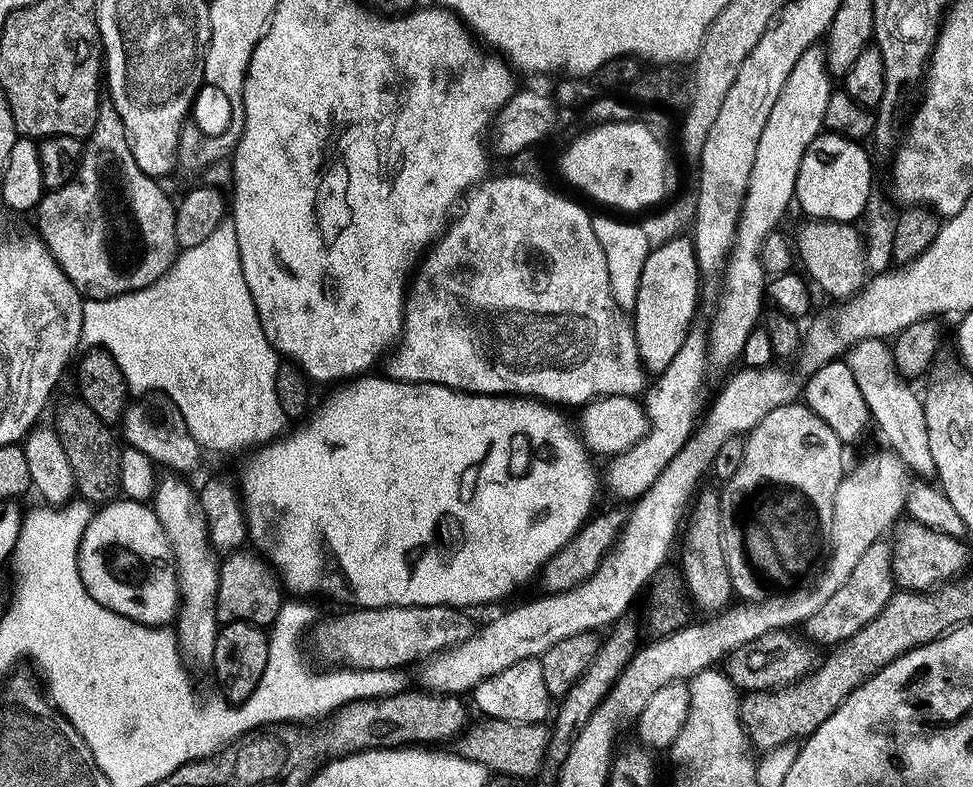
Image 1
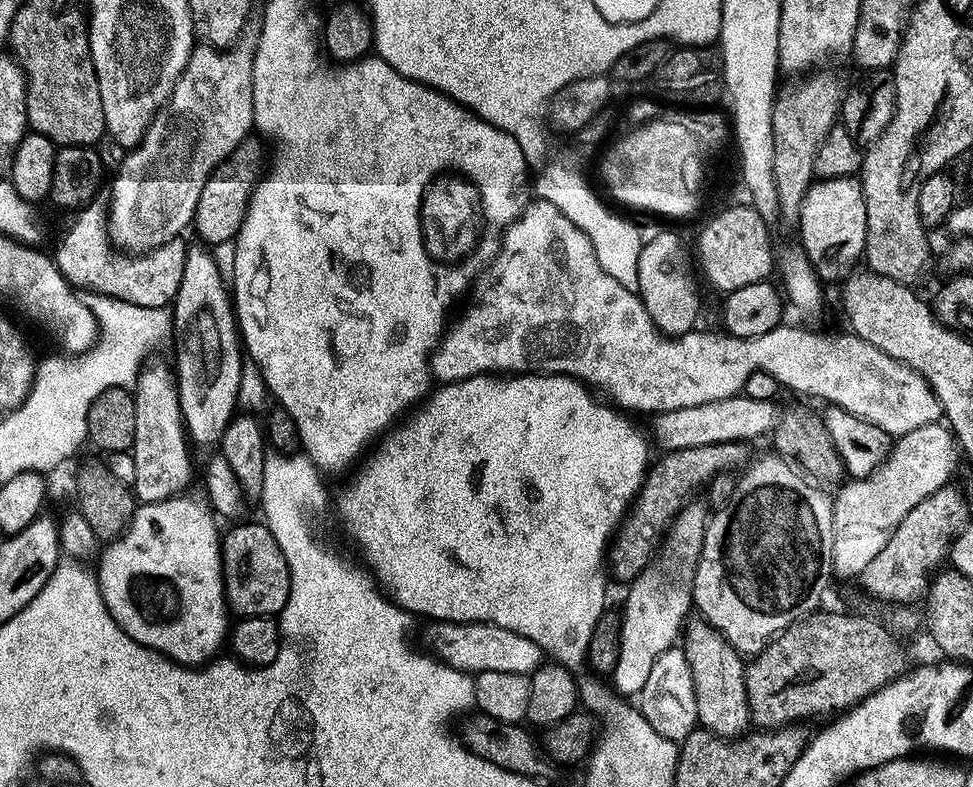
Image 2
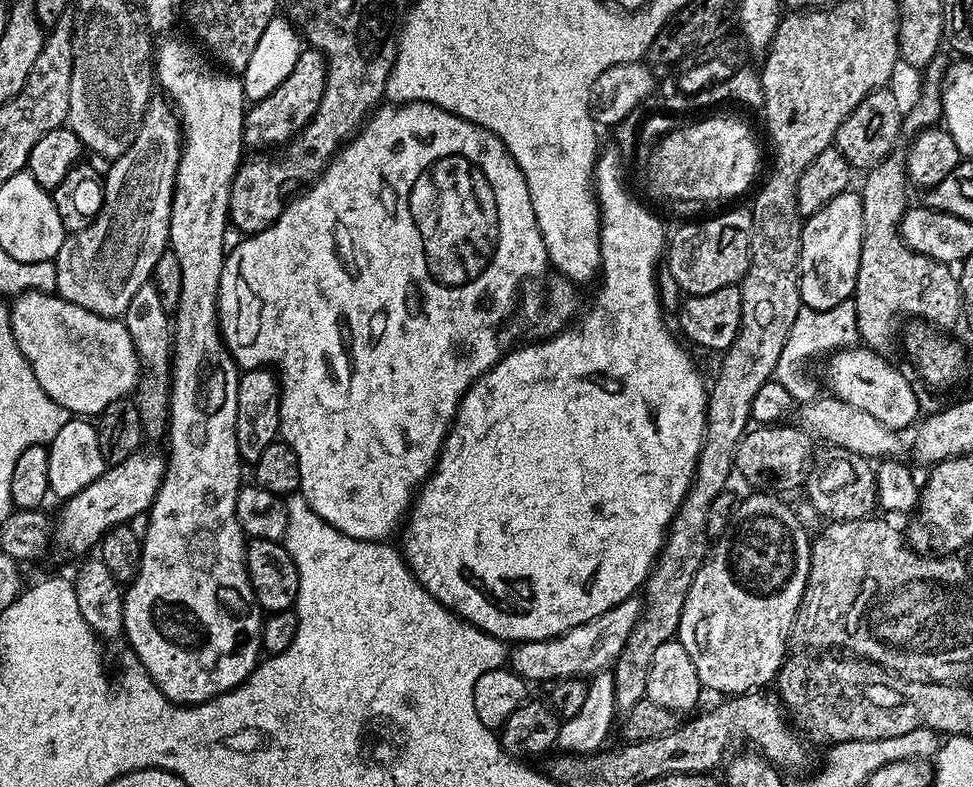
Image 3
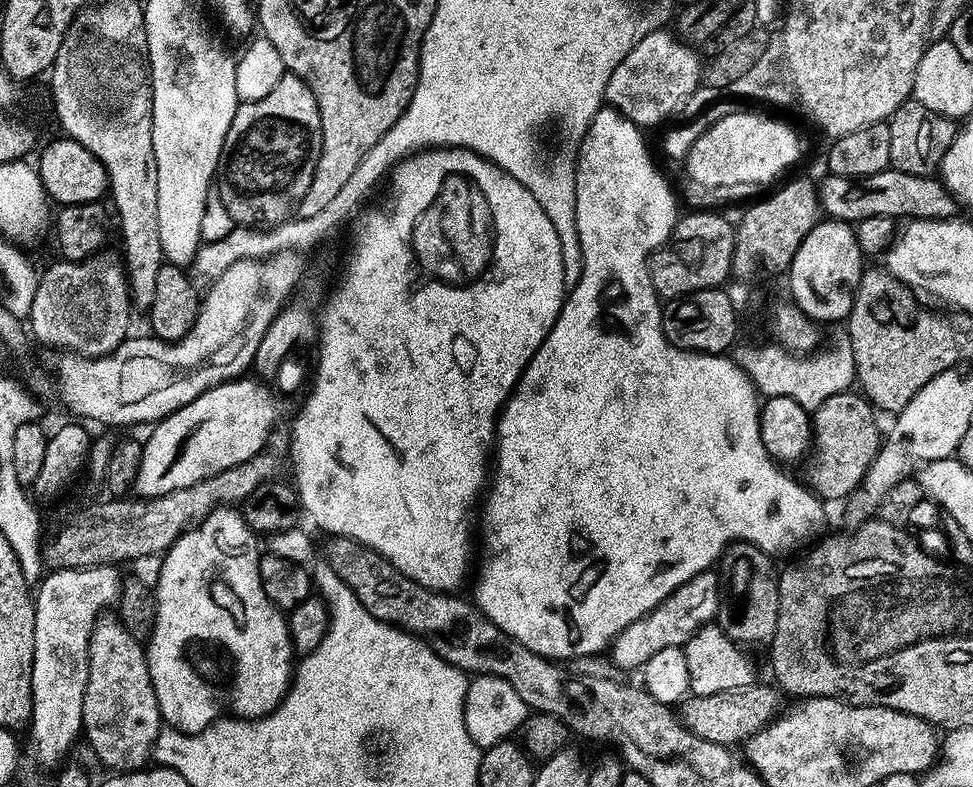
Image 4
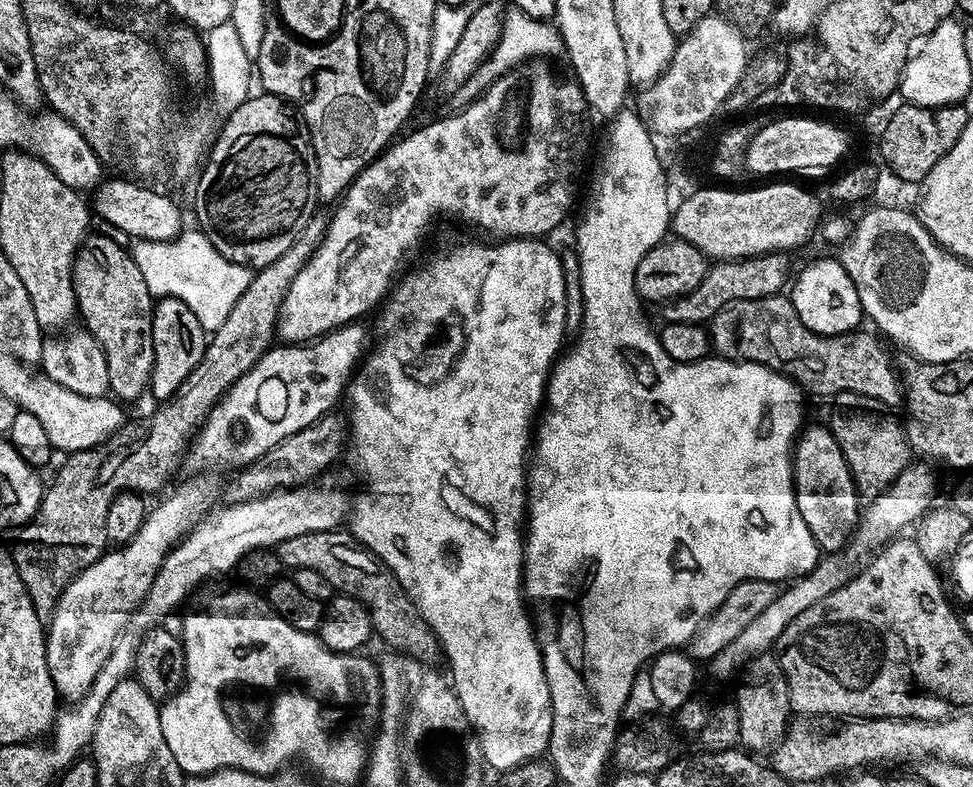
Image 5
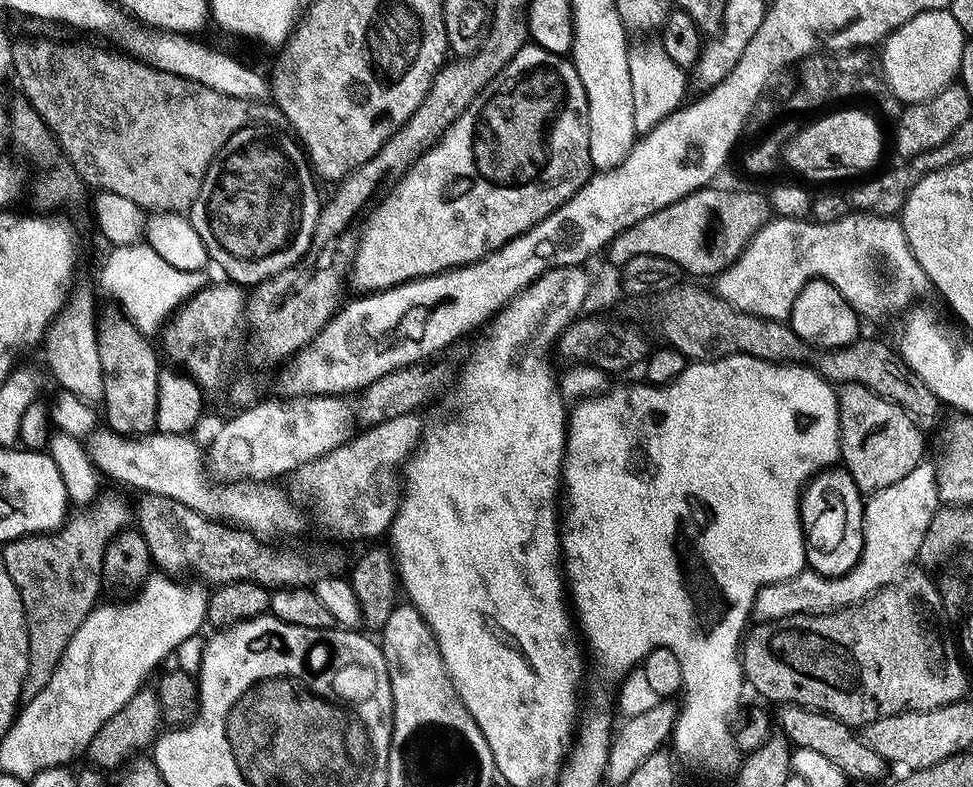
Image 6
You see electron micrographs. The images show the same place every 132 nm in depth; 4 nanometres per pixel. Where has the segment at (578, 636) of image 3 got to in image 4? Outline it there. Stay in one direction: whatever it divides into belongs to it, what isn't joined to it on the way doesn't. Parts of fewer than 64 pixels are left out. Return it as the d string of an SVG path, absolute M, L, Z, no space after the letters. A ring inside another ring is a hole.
M709 570L690 578L673 589L671 595L664 597L656 608L649 609L646 615L623 628L610 645L613 662L620 668L643 669L645 662L654 658L658 650L681 647L701 626L715 621L718 577L714 573Z

